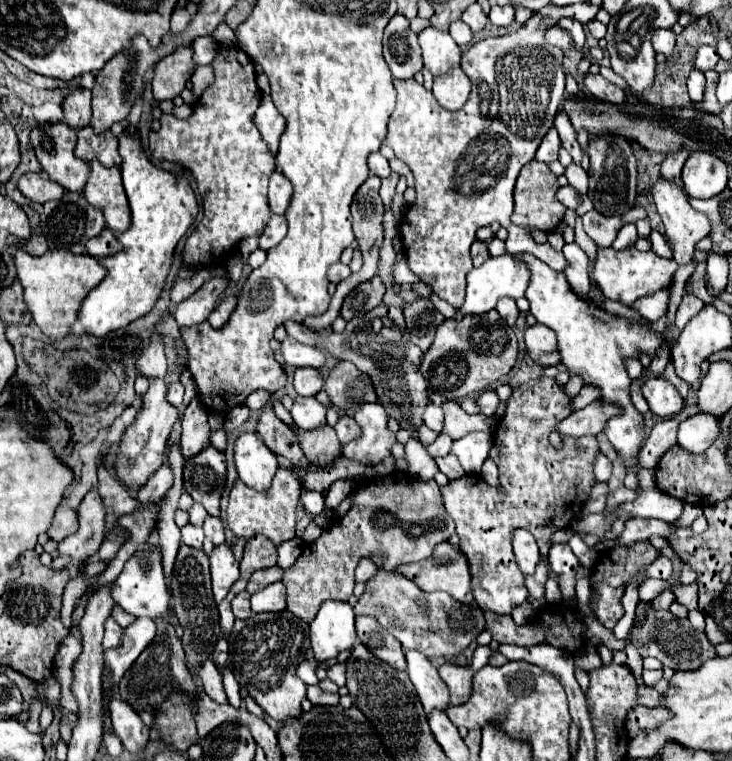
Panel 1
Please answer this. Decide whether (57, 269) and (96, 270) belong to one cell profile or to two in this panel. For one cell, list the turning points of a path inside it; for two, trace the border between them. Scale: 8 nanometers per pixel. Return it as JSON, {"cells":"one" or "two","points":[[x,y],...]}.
{"cells":"one","points":[[84,274]]}

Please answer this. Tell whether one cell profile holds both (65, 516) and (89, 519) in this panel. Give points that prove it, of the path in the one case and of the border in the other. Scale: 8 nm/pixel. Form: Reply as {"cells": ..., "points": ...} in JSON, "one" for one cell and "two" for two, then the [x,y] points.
{"cells":"two","points":[[58,542],[63,541],[66,537],[69,537],[70,535],[72,535],[72,533],[75,533],[78,530],[79,517],[77,510]]}

